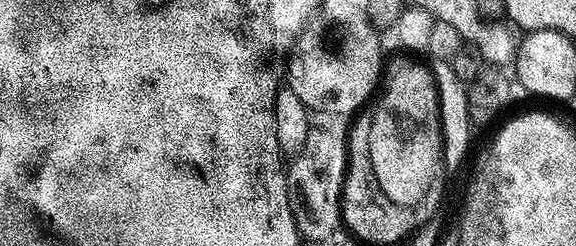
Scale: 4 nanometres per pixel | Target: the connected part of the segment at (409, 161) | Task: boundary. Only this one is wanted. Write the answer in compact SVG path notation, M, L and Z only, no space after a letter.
M405 65L389 82L386 80L385 94L381 97L377 109L372 110L371 123L371 167L375 167L375 179L379 179L379 187L383 187L383 195L391 199L391 203L399 203L413 207L426 195L428 188L439 180L443 169L442 139L440 121L440 103L438 101L436 79L429 67L421 65Z

